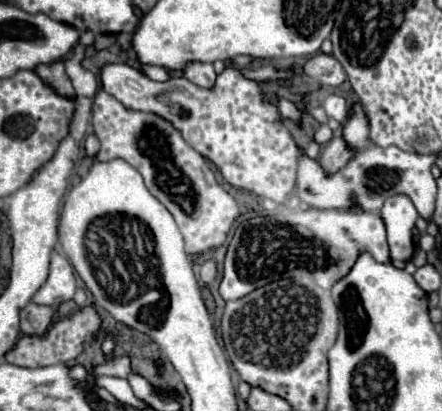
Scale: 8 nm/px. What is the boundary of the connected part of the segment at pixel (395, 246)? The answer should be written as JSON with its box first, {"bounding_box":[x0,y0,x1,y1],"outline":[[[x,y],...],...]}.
{"bounding_box":[380,195,418,261],"outline":[[[394,195],[384,201],[380,217],[386,225],[386,237],[392,261],[406,261],[412,255],[412,229],[418,211],[406,195]]]}

